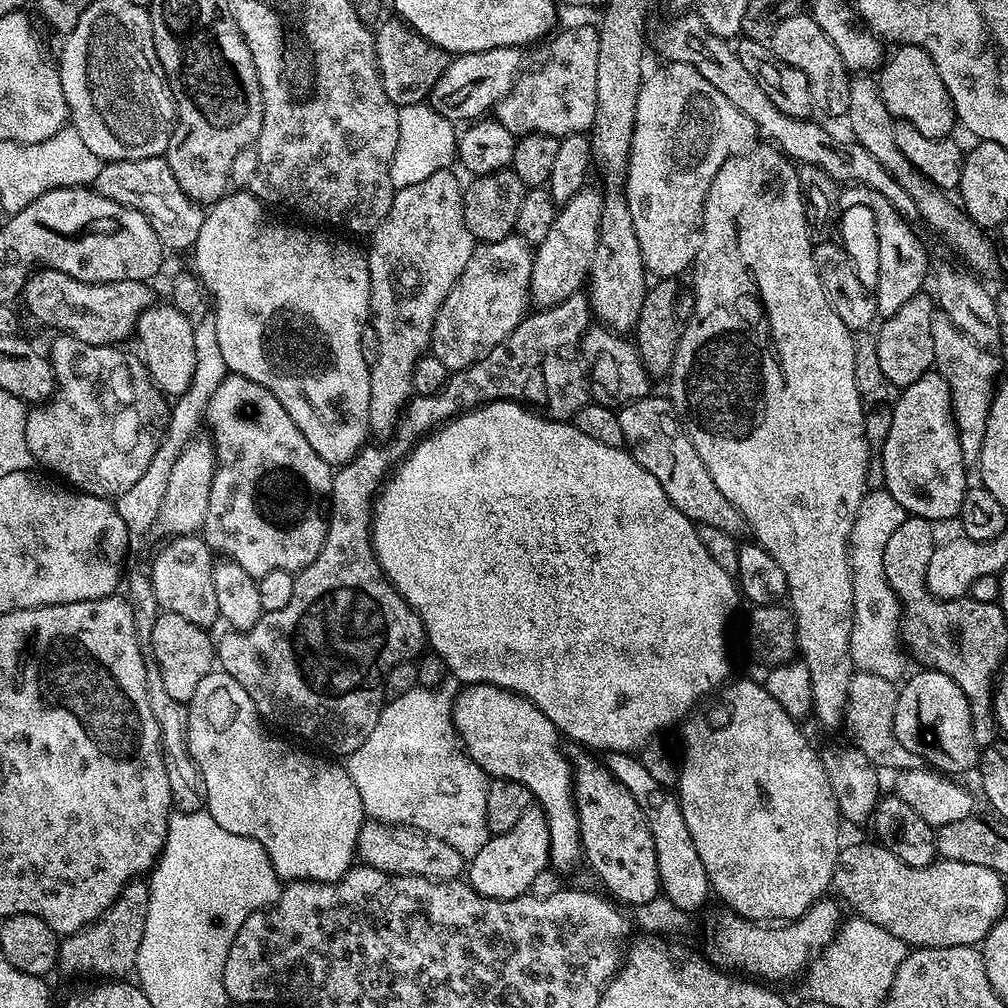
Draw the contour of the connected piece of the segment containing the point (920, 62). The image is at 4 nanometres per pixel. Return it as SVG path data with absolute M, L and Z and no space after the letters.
M901 44L895 51L893 56L891 53L885 59L878 72L882 102L886 104L886 110L890 110L890 114L896 120L905 120L907 124L914 126L914 130L926 134L926 138L943 140L951 137L953 135L952 127L957 127L958 121L950 94L942 82L942 74L938 74L938 66L934 66L930 54L926 54L926 50L922 50L916 44Z

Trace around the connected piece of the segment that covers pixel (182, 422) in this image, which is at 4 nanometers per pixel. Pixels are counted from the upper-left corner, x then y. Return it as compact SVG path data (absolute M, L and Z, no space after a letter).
M210 316L203 318L199 319L201 322L200 324L198 322L194 338L194 378L191 379L191 384L185 392L173 401L165 421L166 428L164 432L161 431L157 439L154 456L150 460L146 472L142 474L134 486L124 491L114 502L123 524L134 536L148 531L150 526L153 527L156 524L157 514L160 512L162 498L165 497L174 463L181 457L182 450L186 448L189 441L195 439L199 433L197 430L200 424L203 425L210 396L224 380L224 377L229 375L226 362L222 358L222 350L219 349L215 319Z

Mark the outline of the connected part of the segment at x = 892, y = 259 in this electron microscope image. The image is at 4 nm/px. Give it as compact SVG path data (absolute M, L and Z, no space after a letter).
M845 187L840 193L840 204L865 204L874 212L878 240L878 282L874 291L876 310L884 318L898 314L898 310L902 310L902 305L910 302L914 294L921 292L925 280L929 279L928 252L924 249L923 242L916 237L913 225L904 219L903 214L873 188Z

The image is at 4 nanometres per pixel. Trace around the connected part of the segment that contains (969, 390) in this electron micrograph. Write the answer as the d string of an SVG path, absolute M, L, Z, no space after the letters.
M933 315L930 334L934 338L935 371L941 372L950 386L952 413L956 419L964 463L972 466L979 461L982 442L986 438L986 422L992 405L992 393L998 387L996 375L1000 372L1000 360L995 356L995 351L975 344L946 315Z

